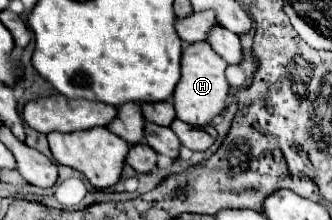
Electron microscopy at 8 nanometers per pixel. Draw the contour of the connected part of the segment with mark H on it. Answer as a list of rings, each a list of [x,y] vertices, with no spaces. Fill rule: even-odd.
[[[196,42],[184,48],[182,78],[172,96],[178,120],[196,128],[206,128],[212,124],[216,116],[220,116],[226,110],[226,98],[228,98],[228,88],[230,88],[224,78],[226,66],[228,64],[210,48],[208,42]]]

